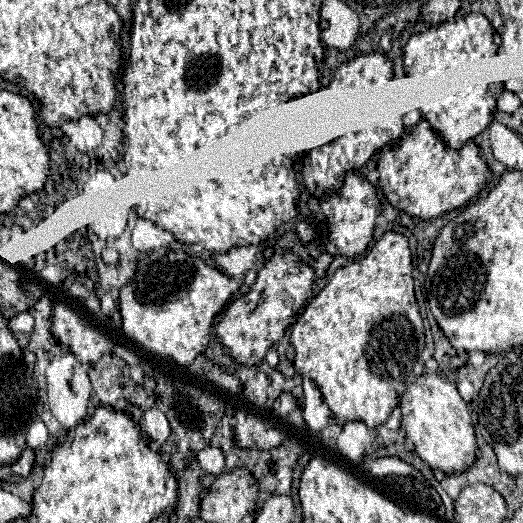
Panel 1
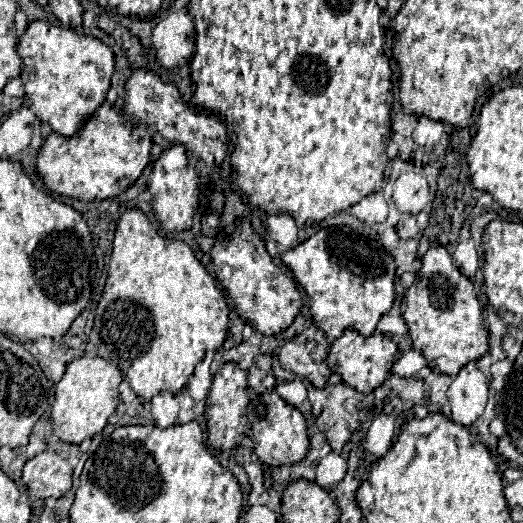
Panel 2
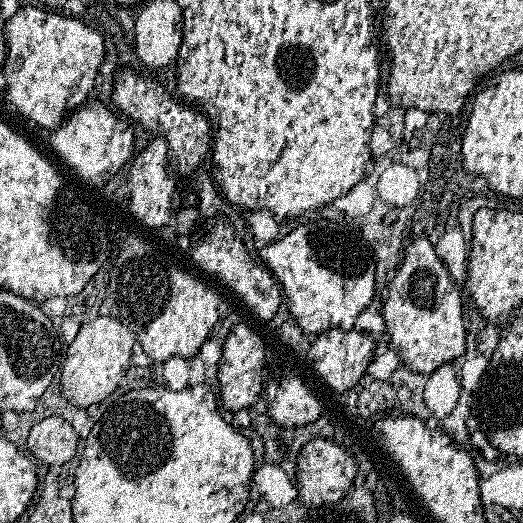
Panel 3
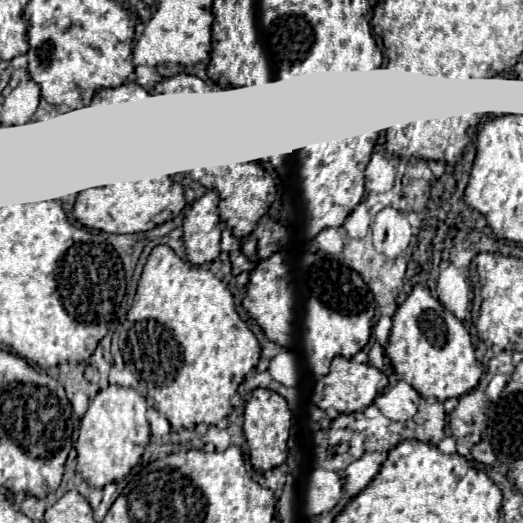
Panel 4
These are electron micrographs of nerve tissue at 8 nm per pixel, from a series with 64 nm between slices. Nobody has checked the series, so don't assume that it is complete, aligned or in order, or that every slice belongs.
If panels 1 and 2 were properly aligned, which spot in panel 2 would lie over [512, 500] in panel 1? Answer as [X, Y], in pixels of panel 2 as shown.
[15, 468]

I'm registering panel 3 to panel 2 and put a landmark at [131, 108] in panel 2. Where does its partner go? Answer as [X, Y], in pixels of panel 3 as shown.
[115, 97]

